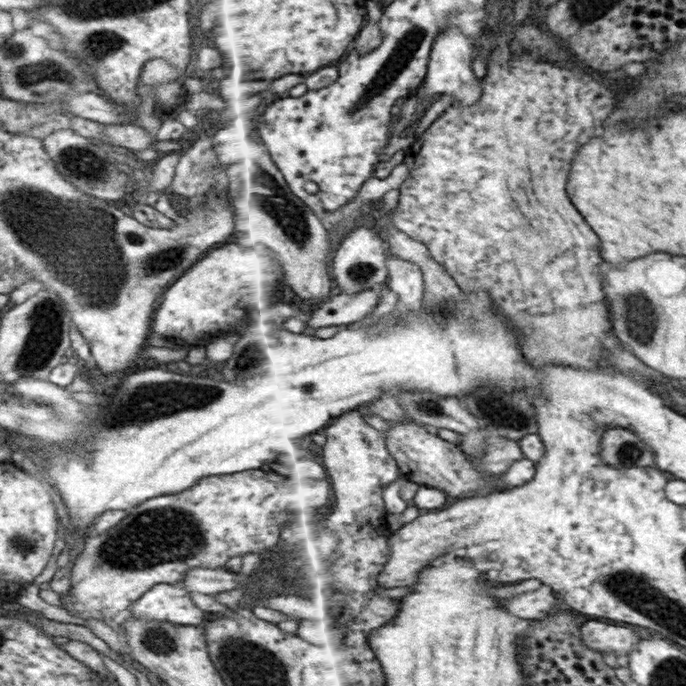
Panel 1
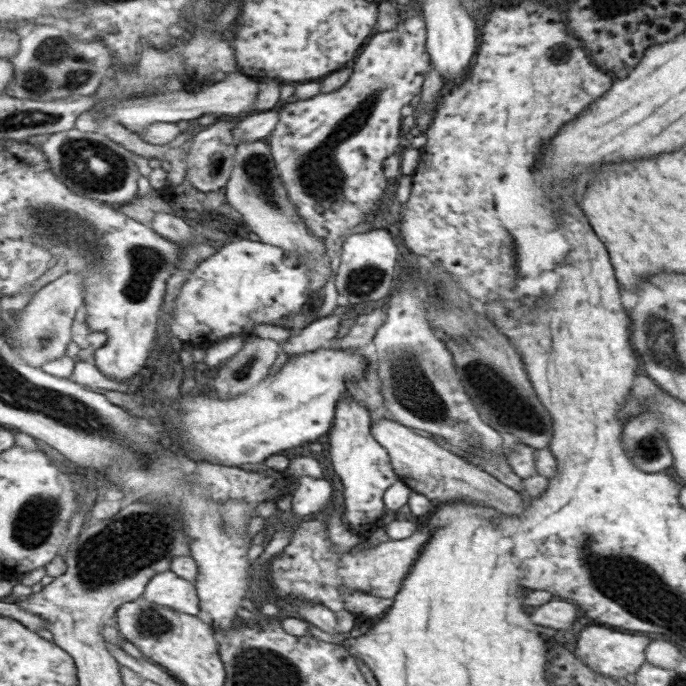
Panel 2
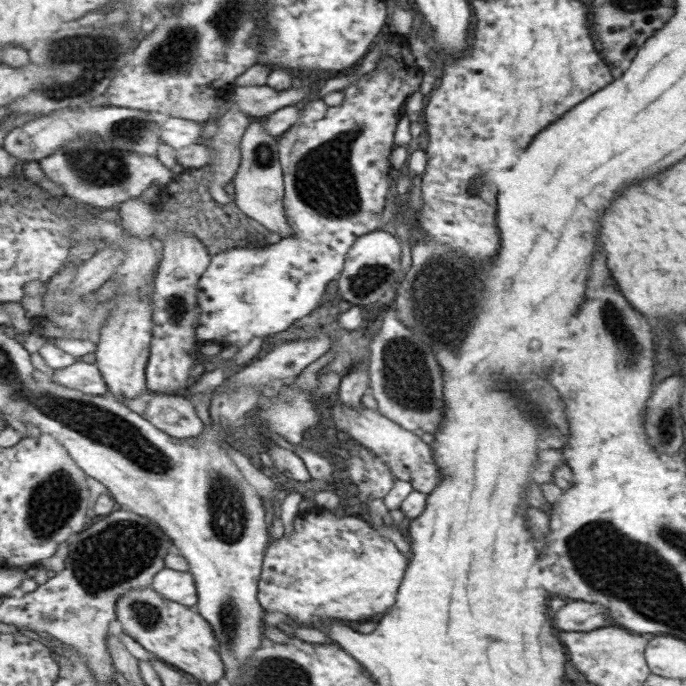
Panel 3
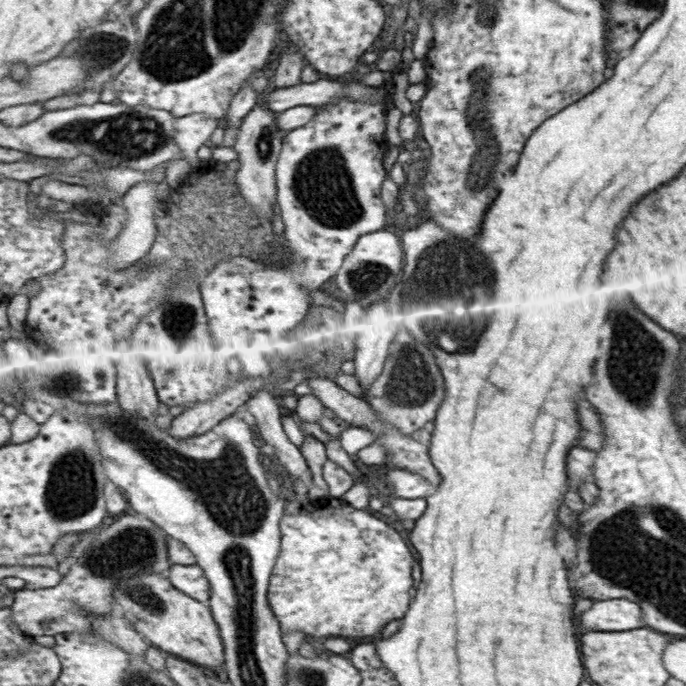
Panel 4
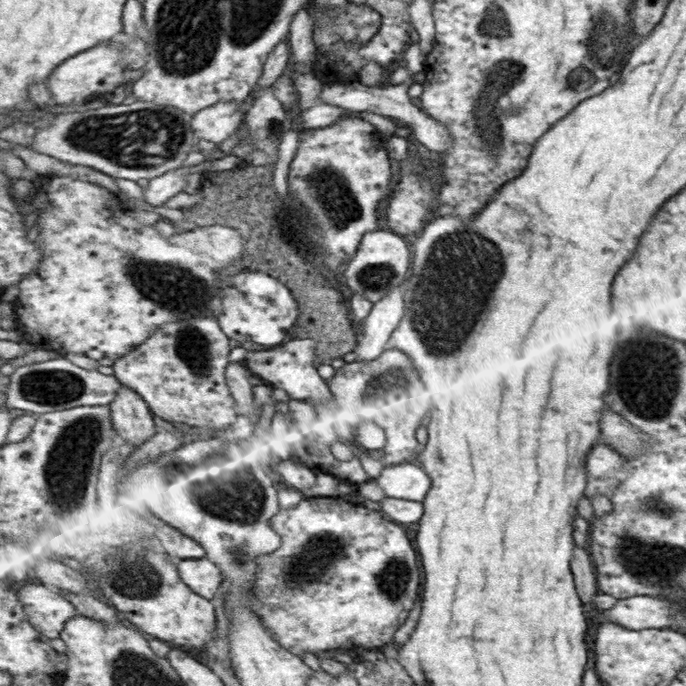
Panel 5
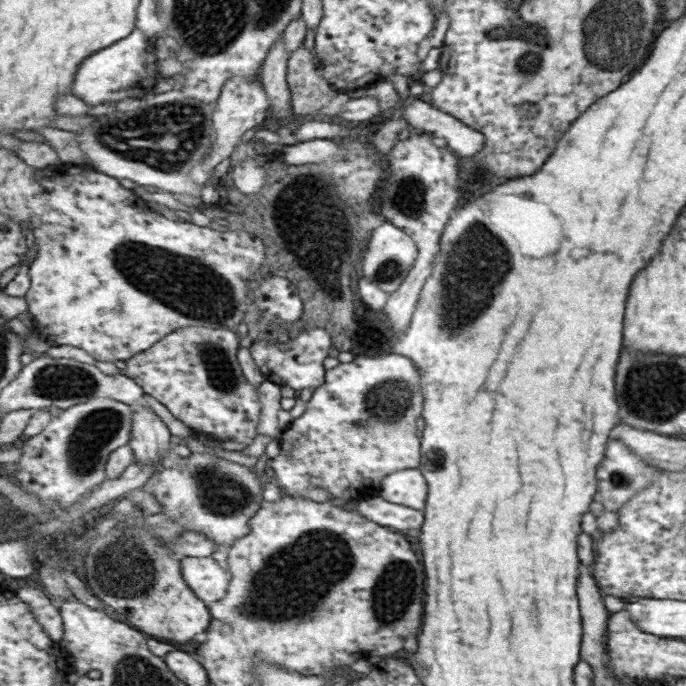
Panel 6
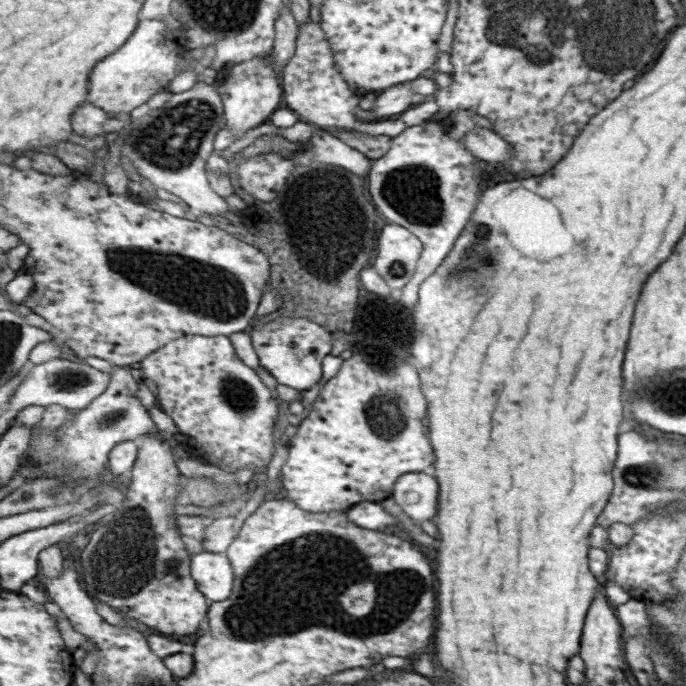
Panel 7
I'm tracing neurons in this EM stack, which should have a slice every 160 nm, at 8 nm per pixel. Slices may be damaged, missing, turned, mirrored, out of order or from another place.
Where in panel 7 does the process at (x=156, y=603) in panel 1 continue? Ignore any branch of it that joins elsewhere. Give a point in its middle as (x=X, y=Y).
(x=215, y=573)

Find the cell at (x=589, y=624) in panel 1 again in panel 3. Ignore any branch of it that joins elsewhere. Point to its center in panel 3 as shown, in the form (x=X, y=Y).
(x=613, y=661)

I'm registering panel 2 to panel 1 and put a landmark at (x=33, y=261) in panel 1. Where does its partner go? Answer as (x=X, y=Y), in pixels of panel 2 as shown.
(x=32, y=255)

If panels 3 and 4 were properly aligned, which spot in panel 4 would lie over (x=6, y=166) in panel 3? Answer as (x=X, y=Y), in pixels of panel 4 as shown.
(x=0, y=167)

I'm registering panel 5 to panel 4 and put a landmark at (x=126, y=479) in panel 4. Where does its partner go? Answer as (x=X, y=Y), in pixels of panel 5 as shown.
(x=113, y=484)

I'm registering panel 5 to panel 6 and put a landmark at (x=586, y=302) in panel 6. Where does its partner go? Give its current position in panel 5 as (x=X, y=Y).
(x=580, y=306)

